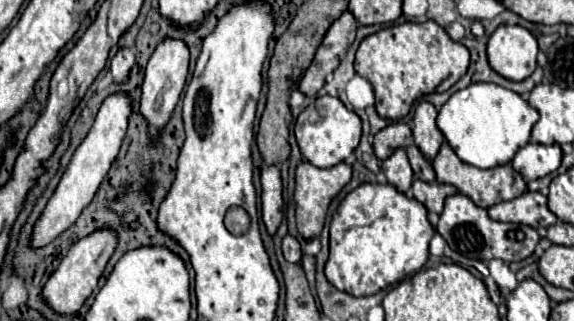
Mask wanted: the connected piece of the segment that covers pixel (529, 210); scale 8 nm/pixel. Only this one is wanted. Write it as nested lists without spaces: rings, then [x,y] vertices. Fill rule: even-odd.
[[[524,192],[514,200],[494,204],[488,208],[488,214],[492,220],[528,224],[532,228],[548,228],[550,224],[558,222],[558,218],[548,210],[546,196],[540,192]]]

